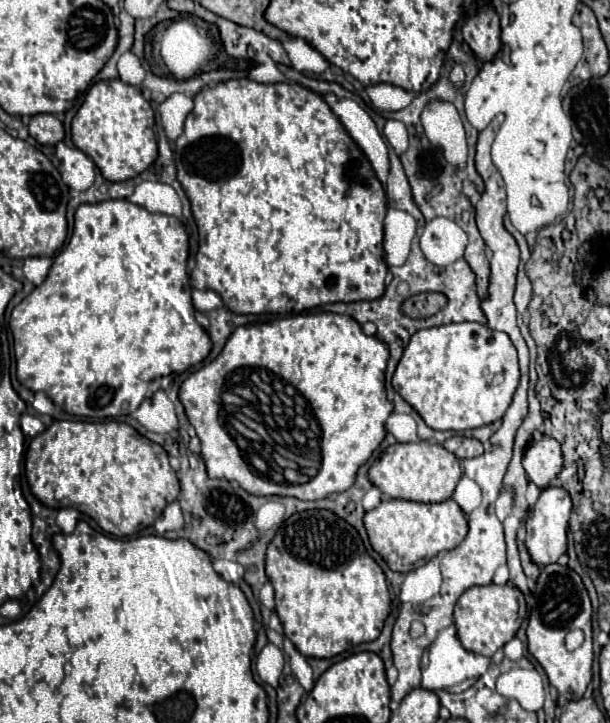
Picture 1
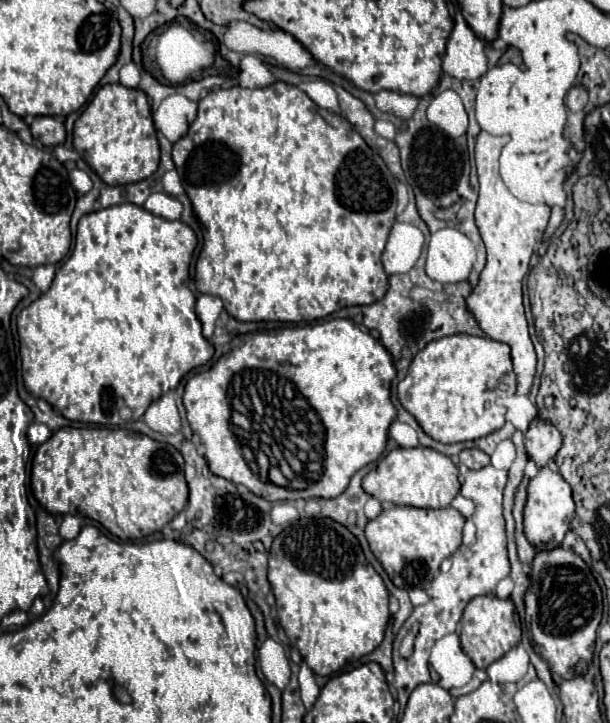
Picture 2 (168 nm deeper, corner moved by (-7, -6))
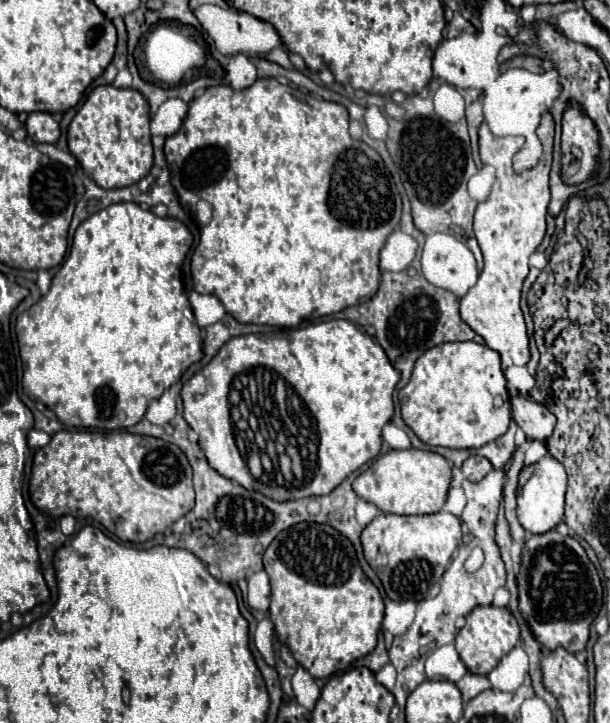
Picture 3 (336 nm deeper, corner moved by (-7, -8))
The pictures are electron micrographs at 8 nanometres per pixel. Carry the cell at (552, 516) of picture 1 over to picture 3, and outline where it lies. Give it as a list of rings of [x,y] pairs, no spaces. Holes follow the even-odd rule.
[[[546,455],[538,463],[524,467],[518,483],[520,525],[532,535],[540,535],[556,529],[564,519],[564,493],[566,493],[566,471],[554,457]]]

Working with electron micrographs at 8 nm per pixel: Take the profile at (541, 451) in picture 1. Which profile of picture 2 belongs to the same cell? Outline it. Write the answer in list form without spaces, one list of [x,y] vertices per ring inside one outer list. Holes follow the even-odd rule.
[[[536,417],[530,423],[528,431],[524,433],[524,443],[526,443],[528,455],[536,461],[536,465],[544,467],[548,461],[552,461],[556,457],[562,437],[552,423],[544,421],[542,417]]]

